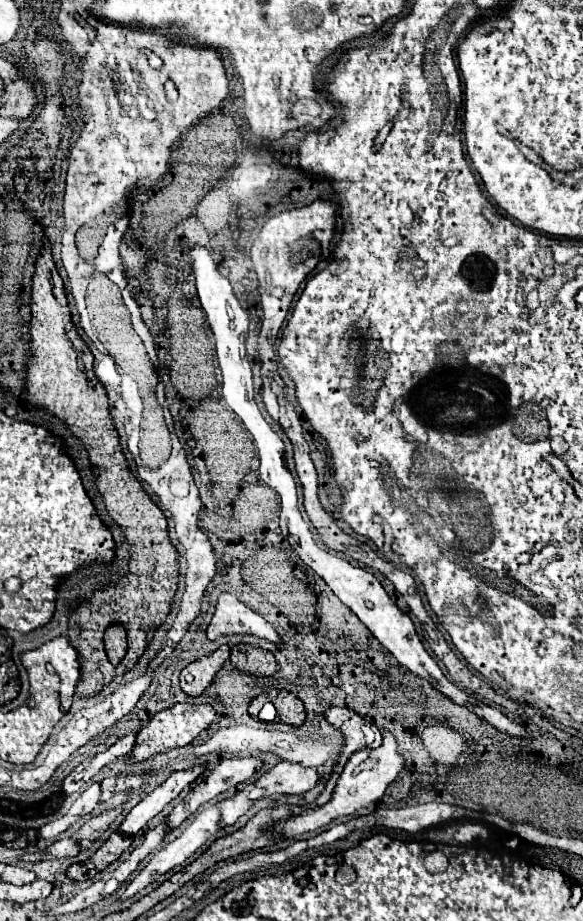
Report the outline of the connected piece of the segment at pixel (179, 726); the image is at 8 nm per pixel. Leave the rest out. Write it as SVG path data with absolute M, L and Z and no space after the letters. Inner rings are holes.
M178 703L166 711L160 711L152 717L152 721L148 725L144 725L136 733L136 745L130 753L130 757L136 761L146 761L158 753L166 753L176 747L184 747L184 745L192 743L194 737L198 737L200 731L204 731L214 721L214 717L216 717L216 713L208 705L192 705L192 703Z

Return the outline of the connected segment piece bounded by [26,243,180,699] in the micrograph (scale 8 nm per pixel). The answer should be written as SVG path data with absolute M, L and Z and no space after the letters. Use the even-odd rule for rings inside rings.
M44 243L44 255L36 263L32 283L30 335L32 359L26 365L28 401L42 407L46 405L46 411L64 419L68 429L82 439L90 455L96 485L104 497L106 509L110 517L122 527L132 555L128 575L122 577L114 587L98 591L98 595L94 595L94 603L82 603L70 617L68 639L70 645L76 649L80 663L80 681L76 687L76 695L88 699L98 695L112 679L130 671L152 643L154 631L166 621L174 593L178 589L178 551L168 537L168 523L164 513L128 469L126 457L118 441L116 425L110 417L106 389L94 375L94 357L72 323L66 291L54 267L48 243ZM118 621L126 627L128 651L122 659L122 665L112 665L104 651L104 631Z

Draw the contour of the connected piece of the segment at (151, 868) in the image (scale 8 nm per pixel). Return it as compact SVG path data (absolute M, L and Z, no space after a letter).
M206 807L198 815L194 815L192 823L176 837L172 843L164 845L160 851L152 855L152 859L144 865L144 869L128 883L126 891L120 895L120 901L134 897L140 889L158 881L160 875L180 867L194 851L198 851L214 833L218 833L218 807Z

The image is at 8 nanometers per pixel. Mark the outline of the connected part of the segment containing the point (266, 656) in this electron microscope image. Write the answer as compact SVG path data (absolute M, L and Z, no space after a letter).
M244 643L232 647L230 661L234 669L248 675L256 675L256 677L270 677L278 671L278 663L272 653L252 645L244 645Z

